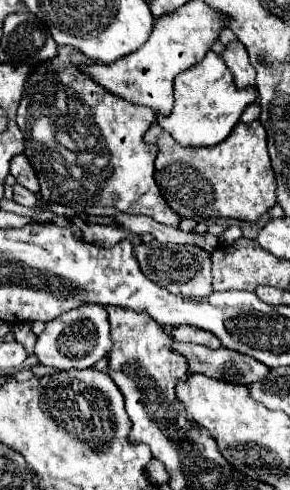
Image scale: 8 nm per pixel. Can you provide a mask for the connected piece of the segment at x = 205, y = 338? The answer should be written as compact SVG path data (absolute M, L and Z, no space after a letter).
M176 327L172 331L172 337L176 341L184 341L184 343L198 343L198 345L206 345L210 349L218 349L222 347L222 343L218 341L218 337L214 337L212 333L206 333L202 329L194 329L194 327Z

